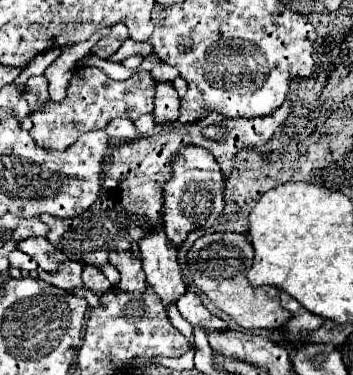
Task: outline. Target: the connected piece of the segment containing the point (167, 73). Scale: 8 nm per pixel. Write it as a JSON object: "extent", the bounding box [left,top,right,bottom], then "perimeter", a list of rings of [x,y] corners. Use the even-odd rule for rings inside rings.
{"extent":[150,63,178,85],"perimeter":[[[166,63],[156,65],[156,67],[150,71],[150,75],[154,75],[152,79],[154,79],[156,85],[162,83],[162,81],[172,81],[174,77],[178,77],[178,73],[174,71],[174,67],[166,67]]]}

